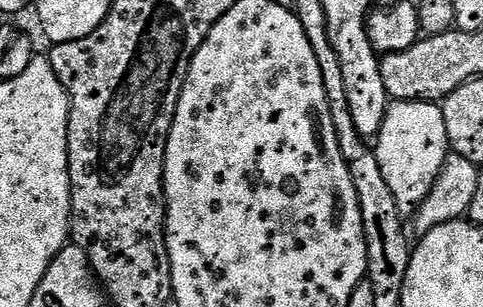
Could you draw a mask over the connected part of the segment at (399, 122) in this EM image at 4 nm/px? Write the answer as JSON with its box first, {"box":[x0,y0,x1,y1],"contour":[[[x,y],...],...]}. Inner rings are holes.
{"box":[375,100,450,217],"contour":[[[397,100],[390,104],[375,139],[375,153],[383,177],[394,194],[397,211],[402,216],[411,217],[416,214],[434,187],[450,151],[446,122],[438,104]]]}

